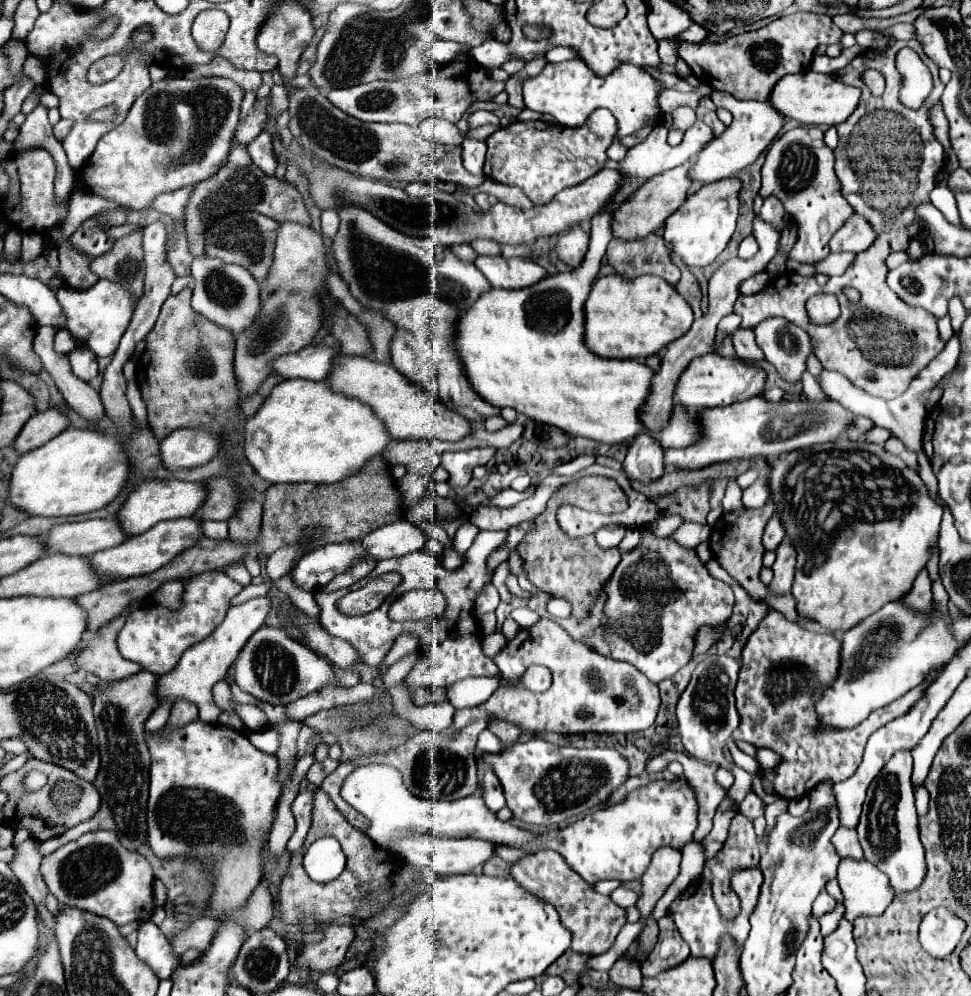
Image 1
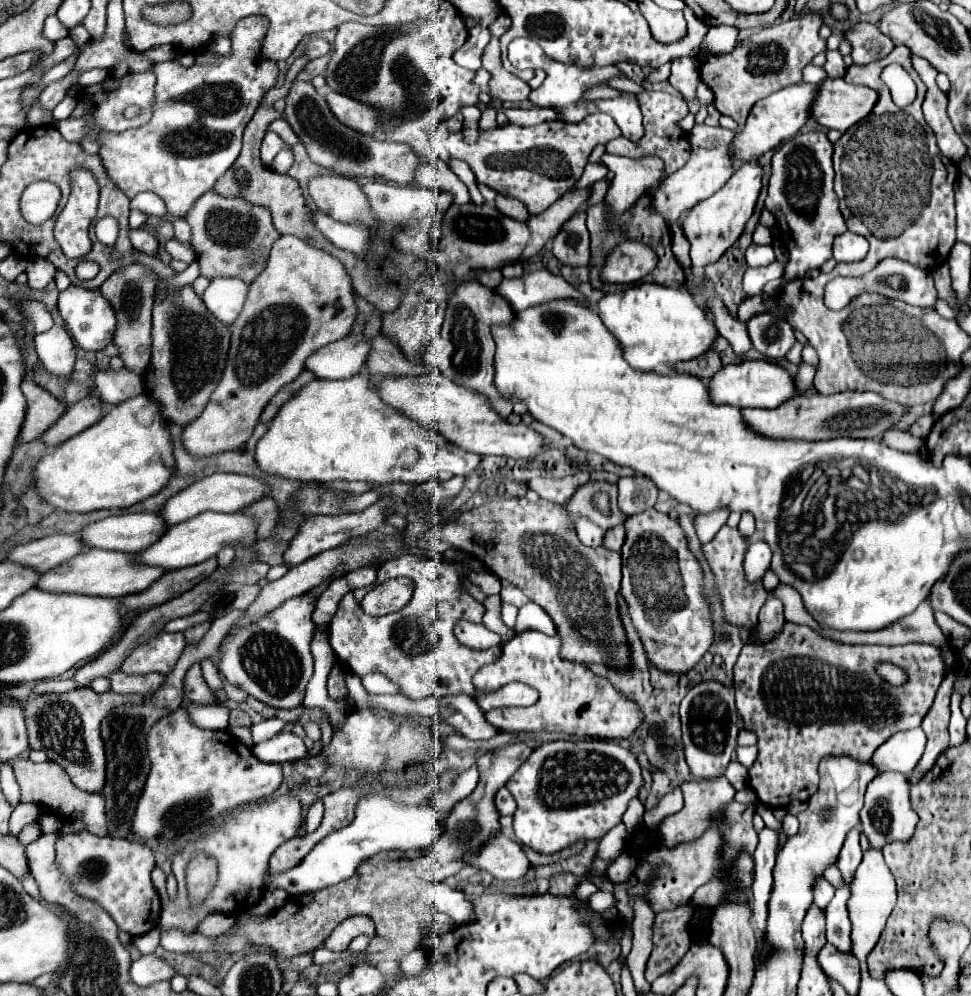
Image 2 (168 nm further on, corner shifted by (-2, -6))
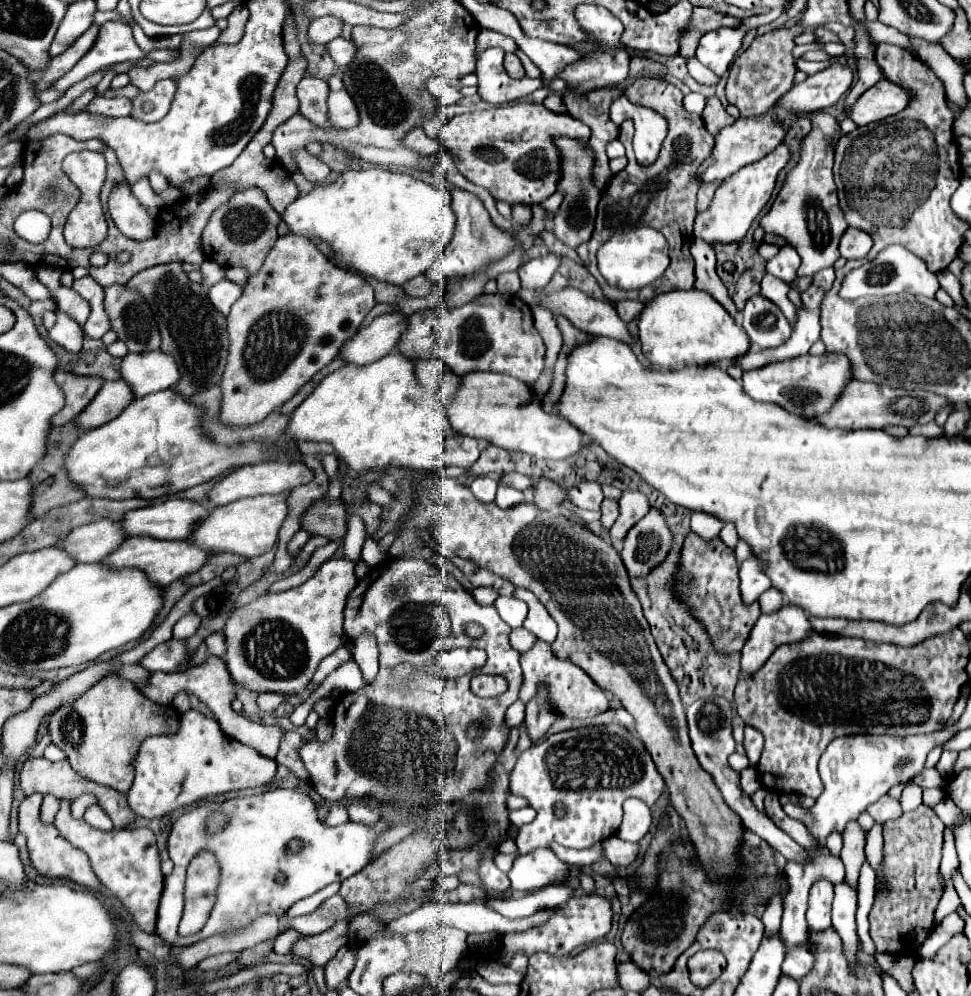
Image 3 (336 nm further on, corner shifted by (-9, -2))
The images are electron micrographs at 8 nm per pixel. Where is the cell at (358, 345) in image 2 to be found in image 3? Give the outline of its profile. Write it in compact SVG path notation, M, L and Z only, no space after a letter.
M384 313L342 345L340 359L344 359L348 365L370 365L376 359L392 353L404 329L406 317L402 313Z

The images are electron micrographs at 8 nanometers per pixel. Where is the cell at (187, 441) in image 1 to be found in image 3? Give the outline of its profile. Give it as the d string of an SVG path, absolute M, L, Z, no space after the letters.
M294 233L278 237L260 273L248 279L242 297L232 305L228 315L230 355L220 383L220 423L228 427L248 427L264 421L272 411L280 409L284 401L294 397L312 375L324 369L338 355L342 343L358 331L374 305L376 301L368 281L356 273L338 269L312 241Z

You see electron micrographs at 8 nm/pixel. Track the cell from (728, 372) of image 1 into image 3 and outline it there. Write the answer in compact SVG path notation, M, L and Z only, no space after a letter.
M828 353L820 357L802 355L796 359L764 365L760 369L744 371L742 387L744 393L756 401L772 401L800 417L816 417L832 407L836 393L840 393L840 389L850 381L850 377L852 377L850 365L844 355L838 353Z

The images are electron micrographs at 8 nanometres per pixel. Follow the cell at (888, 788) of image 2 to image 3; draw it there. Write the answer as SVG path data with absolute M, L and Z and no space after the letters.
M886 793L884 797L880 797L874 805L868 807L868 813L874 817L874 821L878 825L886 825L888 821L896 821L902 817L902 807L900 807L900 799L892 797L890 793Z

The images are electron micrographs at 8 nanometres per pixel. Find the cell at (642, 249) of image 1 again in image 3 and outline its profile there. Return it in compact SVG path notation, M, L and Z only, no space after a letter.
M640 79L630 89L626 89L624 95L638 105L656 109L668 121L668 135L664 139L666 147L660 149L658 161L654 161L652 165L640 165L632 153L632 123L626 121L624 125L620 125L618 139L626 147L628 165L624 171L620 171L612 177L608 187L604 187L602 199L598 203L596 229L592 233L592 239L578 247L578 255L584 261L586 269L598 279L604 293L612 295L614 289L610 289L606 285L604 277L600 277L600 273L598 273L596 251L604 241L608 241L620 229L626 231L626 229L646 225L646 227L658 229L670 245L670 265L668 265L666 273L654 283L656 291L664 293L664 291L674 291L674 289L692 289L694 265L692 265L692 255L690 255L690 243L694 239L692 225L694 225L694 217L696 217L694 205L696 205L696 191L698 191L696 177L698 177L698 169L700 169L702 161L712 151L714 137L706 131L700 115L686 113L684 105L682 105L682 91L662 79Z

